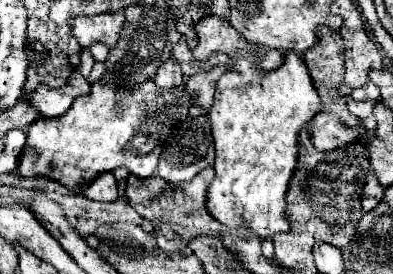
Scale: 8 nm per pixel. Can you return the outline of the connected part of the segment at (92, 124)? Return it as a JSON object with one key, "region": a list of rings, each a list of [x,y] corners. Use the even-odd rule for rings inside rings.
{"region":[[[147,79],[135,89],[121,91],[113,83],[95,81],[91,93],[77,97],[65,115],[31,123],[19,173],[23,177],[47,175],[69,189],[117,167],[125,167],[137,177],[151,177],[167,137],[177,123],[189,117],[191,105],[193,97],[185,85],[161,89],[153,79]]]}

